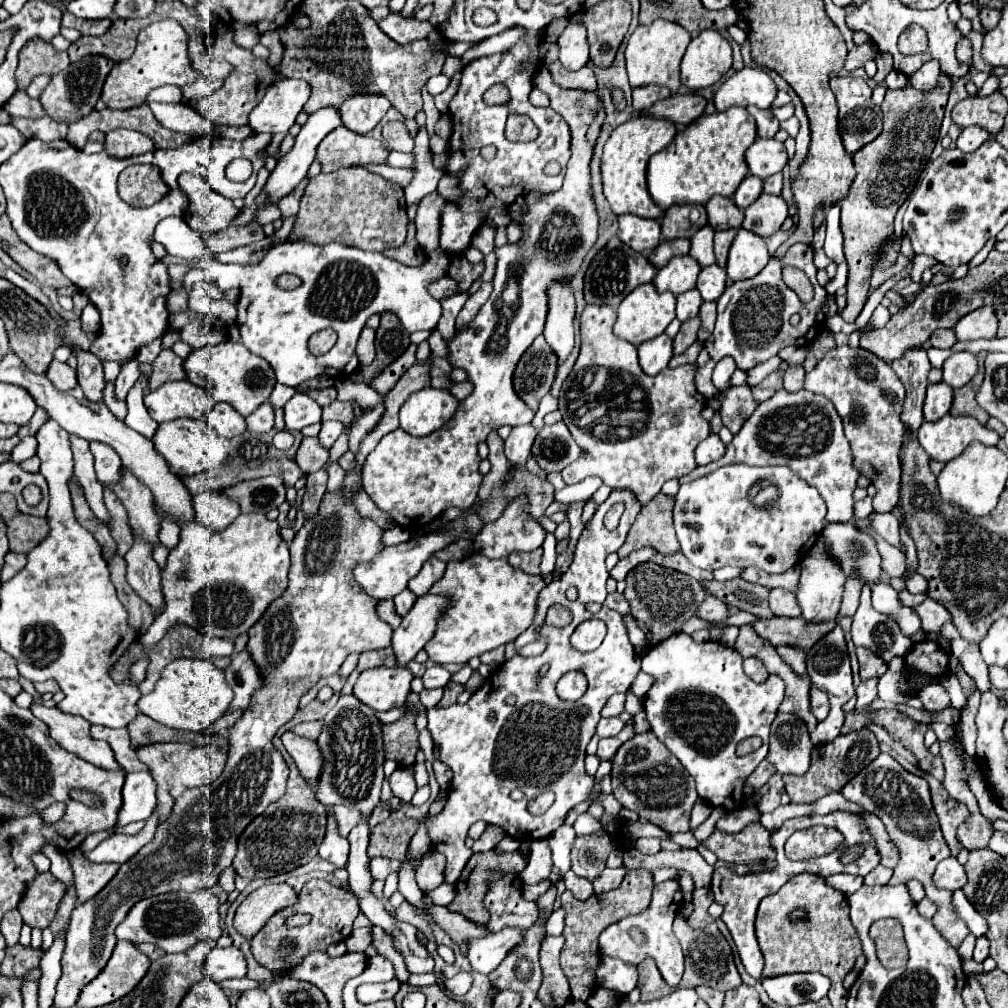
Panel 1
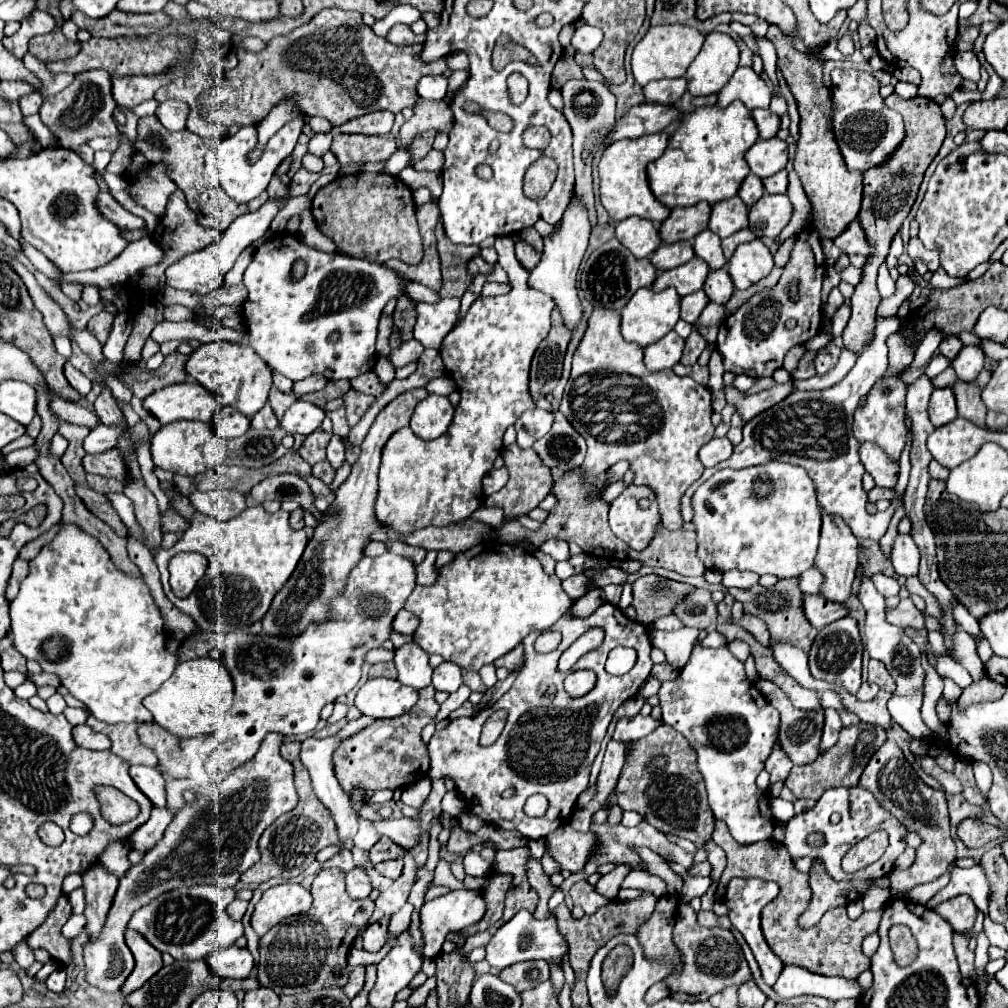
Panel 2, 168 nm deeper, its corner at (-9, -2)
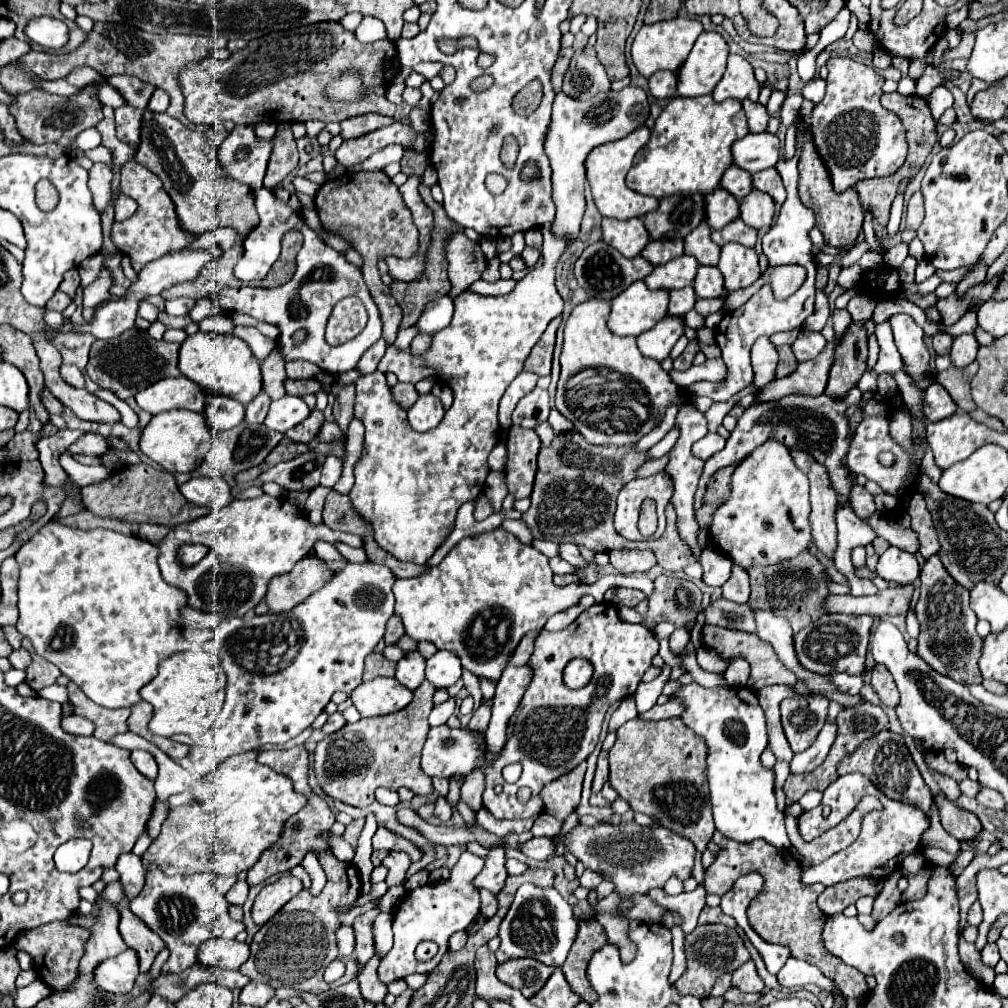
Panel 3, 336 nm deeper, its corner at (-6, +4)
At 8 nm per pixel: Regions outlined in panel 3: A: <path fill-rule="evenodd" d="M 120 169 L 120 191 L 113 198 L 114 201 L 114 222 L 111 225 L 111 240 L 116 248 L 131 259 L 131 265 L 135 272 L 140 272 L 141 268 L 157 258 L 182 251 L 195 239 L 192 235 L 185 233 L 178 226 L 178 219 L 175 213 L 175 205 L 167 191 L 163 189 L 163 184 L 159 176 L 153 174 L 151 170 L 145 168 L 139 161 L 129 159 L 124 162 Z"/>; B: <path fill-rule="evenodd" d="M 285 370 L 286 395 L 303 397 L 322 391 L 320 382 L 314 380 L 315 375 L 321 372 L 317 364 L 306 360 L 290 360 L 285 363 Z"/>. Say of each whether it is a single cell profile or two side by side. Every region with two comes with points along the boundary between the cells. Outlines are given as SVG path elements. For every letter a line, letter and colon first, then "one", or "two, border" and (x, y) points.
A: two, border (120, 191), (122, 190), (128, 195), (136, 203), (137, 207), (128, 217), (114, 221)
B: two, border (287, 377), (292, 379), (311, 377), (313, 379)

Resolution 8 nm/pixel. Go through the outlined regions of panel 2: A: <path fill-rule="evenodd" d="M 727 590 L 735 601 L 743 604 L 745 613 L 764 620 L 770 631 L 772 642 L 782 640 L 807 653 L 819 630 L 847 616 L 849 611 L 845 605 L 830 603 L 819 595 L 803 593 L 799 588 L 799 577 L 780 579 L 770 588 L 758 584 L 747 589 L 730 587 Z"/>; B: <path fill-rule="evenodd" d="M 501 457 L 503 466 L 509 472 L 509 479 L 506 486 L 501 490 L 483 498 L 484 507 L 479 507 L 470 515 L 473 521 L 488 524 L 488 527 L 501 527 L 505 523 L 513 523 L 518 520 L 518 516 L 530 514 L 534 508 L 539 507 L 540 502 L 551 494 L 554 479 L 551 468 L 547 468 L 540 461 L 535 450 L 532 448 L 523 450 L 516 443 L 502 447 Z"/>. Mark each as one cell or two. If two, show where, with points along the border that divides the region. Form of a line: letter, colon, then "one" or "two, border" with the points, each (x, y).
A: two, border (803, 593), (800, 601), (803, 616), (818, 631)
B: two, border (484, 507), (498, 507), (503, 512), (505, 522)

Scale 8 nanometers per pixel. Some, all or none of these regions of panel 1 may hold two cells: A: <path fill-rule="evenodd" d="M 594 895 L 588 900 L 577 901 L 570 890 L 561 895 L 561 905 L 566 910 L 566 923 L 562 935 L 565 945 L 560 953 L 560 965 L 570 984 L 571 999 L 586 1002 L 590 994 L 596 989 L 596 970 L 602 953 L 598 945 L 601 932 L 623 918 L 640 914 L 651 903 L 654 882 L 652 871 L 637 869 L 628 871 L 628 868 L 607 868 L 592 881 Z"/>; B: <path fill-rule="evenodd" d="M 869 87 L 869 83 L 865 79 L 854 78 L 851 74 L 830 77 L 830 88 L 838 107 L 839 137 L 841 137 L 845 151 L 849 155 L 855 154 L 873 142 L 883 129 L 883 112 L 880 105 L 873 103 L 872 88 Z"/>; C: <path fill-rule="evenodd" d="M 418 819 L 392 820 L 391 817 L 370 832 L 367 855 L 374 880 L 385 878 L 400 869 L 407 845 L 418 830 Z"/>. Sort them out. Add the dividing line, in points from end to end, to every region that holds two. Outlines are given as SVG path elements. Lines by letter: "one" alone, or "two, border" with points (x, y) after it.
A: two, border (628, 871), (618, 886), (609, 891), (594, 894)
B: one
C: two, border (370, 859), (375, 856), (383, 856), (396, 859), (400, 863)

